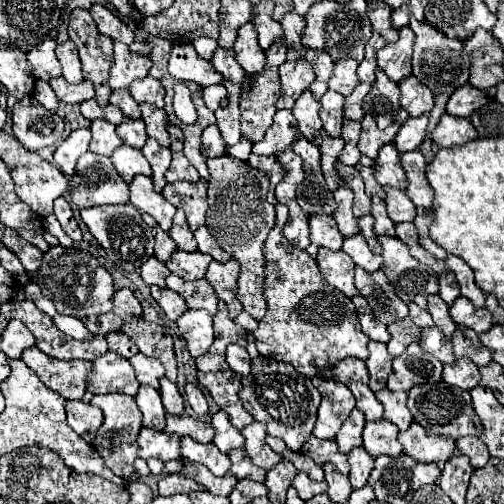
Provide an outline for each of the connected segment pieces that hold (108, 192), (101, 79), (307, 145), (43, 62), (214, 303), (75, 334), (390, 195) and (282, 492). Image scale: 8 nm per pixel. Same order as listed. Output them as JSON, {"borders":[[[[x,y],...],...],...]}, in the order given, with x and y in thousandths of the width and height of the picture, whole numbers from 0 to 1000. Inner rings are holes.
{"borders":[[[[171,302],[139,361],[139,393],[155,413],[198,405],[250,405],[254,365],[226,337],[214,310]]],[[[147,20],[139,28],[135,71],[151,87],[163,119],[167,159],[183,163],[190,175],[190,202],[198,210],[214,206],[222,187],[214,171],[214,151],[222,135],[222,79],[194,63],[179,24]]],[[[591,274],[579,298],[603,317],[603,357],[591,369],[591,405],[611,425],[659,425],[667,401],[635,341],[635,298],[607,274]]],[[[87,79],[56,103],[56,127],[63,135],[67,155],[99,159],[99,155],[115,155],[123,147],[107,95],[111,95],[111,79]]],[[[337,544],[329,552],[329,571],[353,579],[369,595],[373,611],[381,611],[381,615],[405,611],[421,627],[433,619],[433,591],[425,587],[421,567],[405,552],[385,556],[385,560],[369,560],[369,556]]],[[[107,623],[103,627],[103,635],[107,635],[107,643],[127,659],[127,663],[135,663],[135,667],[143,667],[143,671],[183,671],[183,663],[179,663],[179,655],[171,655],[171,647],[155,635],[155,631],[147,631],[147,627],[123,627],[123,623]]],[[[762,369],[762,381],[766,381],[766,393],[762,393],[766,421],[778,440],[786,440],[786,444],[817,440],[825,433],[825,409],[813,401],[813,393],[806,393],[802,377]]],[[[556,913],[544,929],[536,929],[528,937],[528,968],[532,968],[532,988],[536,996],[563,996],[567,992],[567,972],[575,968],[583,944],[587,944],[587,929],[579,917]]]]}

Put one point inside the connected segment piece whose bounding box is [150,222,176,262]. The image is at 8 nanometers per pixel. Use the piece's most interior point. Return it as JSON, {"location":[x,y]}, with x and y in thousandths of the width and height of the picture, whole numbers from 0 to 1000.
{"location":[327,486]}

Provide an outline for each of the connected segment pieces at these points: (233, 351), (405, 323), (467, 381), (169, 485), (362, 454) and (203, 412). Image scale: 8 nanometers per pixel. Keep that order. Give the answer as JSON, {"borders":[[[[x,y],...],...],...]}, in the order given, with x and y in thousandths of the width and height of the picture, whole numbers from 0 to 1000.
{"borders":[[[[456,683],[448,694],[448,716],[456,734],[468,742],[488,746],[498,734],[498,710],[492,706],[488,690],[472,683]]],[[[813,631],[774,643],[770,655],[778,667],[770,679],[770,698],[778,706],[794,706],[817,679],[829,679],[829,671],[833,671],[833,651]]],[[[913,710],[893,726],[881,726],[877,754],[893,766],[909,766],[917,774],[933,774],[948,766],[952,758],[952,738],[948,726],[933,710]]],[[[329,940],[313,952],[313,980],[341,984],[341,980],[377,980],[385,972],[405,972],[401,960],[361,944],[361,940]]],[[[710,885],[690,897],[690,921],[694,921],[694,956],[698,968],[718,968],[734,944],[734,933],[742,929],[742,909],[722,893],[722,885]]],[[[369,766],[369,786],[373,786],[373,798],[377,798],[381,813],[389,817],[389,825],[413,825],[413,802],[409,802],[409,790],[397,770]]]]}

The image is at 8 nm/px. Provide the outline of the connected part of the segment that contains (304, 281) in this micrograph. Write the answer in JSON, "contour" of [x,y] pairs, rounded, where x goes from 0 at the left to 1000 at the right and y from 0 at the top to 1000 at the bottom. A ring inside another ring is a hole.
{"contour":[[[548,405],[548,448],[536,456],[528,480],[524,480],[524,512],[528,512],[528,532],[524,532],[524,591],[532,619],[516,635],[512,655],[504,659],[508,667],[508,687],[520,706],[548,710],[556,718],[575,718],[583,730],[603,742],[607,750],[623,750],[635,726],[663,722],[679,714],[683,706],[706,706],[714,714],[726,710],[730,702],[730,679],[734,671],[714,655],[710,647],[710,623],[702,615],[702,603],[690,587],[683,587],[675,575],[643,560],[627,516],[607,500],[575,488],[560,464],[560,452],[571,433],[571,413],[563,405]]]}

